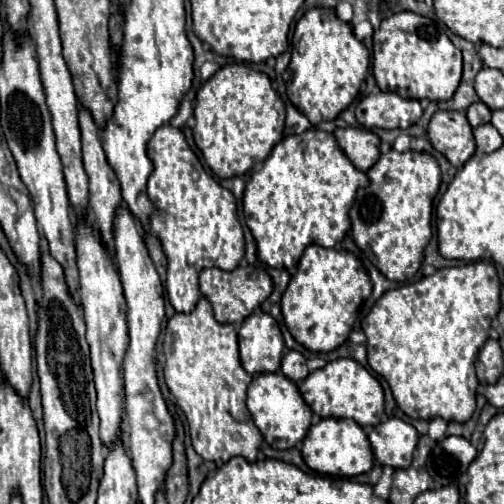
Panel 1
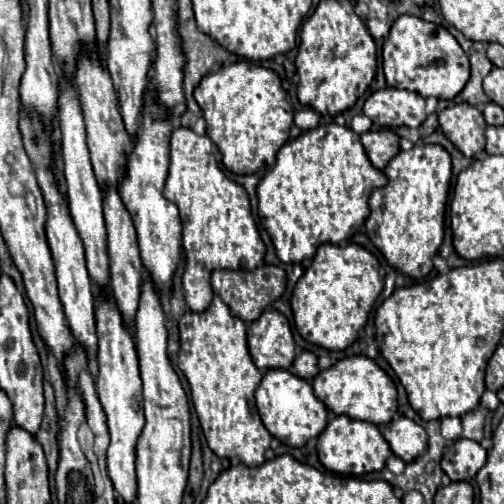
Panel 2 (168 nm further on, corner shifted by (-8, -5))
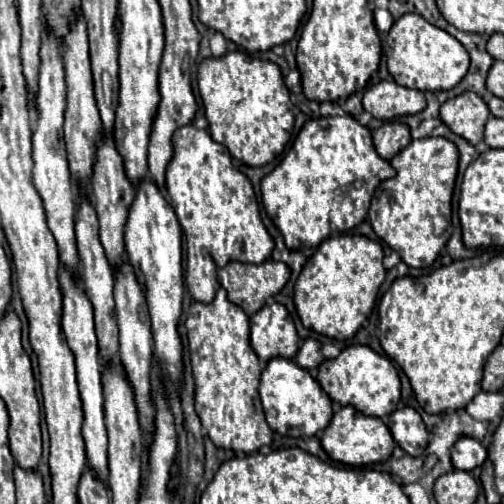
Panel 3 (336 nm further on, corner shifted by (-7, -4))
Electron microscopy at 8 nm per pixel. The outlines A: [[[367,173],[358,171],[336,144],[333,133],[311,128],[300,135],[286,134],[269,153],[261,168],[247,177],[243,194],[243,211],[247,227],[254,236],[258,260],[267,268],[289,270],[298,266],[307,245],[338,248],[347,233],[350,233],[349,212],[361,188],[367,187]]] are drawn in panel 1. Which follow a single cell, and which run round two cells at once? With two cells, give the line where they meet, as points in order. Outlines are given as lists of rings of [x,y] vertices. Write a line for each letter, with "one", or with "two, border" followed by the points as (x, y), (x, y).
A: one

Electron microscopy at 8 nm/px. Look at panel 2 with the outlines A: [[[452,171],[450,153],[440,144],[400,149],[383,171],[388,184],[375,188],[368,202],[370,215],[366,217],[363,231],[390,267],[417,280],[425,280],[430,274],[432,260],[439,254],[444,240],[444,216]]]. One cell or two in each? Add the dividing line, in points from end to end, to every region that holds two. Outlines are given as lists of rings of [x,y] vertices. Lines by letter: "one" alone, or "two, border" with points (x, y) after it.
A: one

